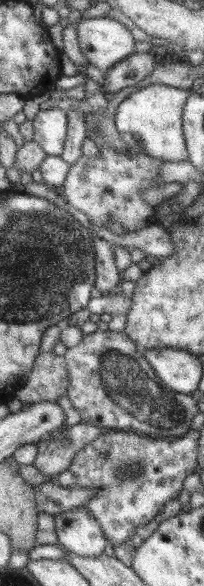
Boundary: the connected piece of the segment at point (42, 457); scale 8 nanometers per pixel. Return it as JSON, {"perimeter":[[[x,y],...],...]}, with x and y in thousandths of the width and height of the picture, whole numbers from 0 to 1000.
{"perimeter":[[[402,717],[368,725],[328,727],[319,744],[279,732],[176,758],[181,776],[157,794],[250,819],[338,799],[338,792],[387,766],[412,766],[417,759],[505,739],[515,732]]]}

